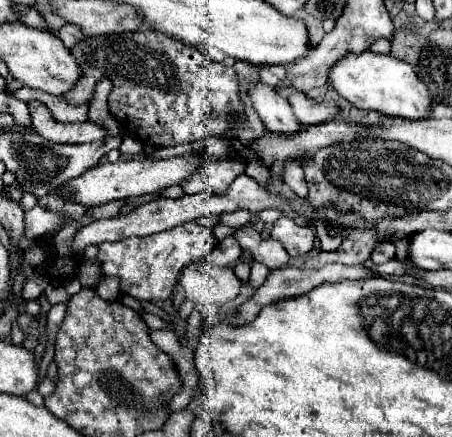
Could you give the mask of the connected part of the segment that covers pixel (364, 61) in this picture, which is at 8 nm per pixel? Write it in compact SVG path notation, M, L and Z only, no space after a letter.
M364 51L360 55L348 55L330 69L328 81L338 91L340 97L348 99L358 109L378 111L390 117L404 117L408 121L432 117L434 95L418 79L416 71L408 63L392 55L376 55L372 51Z

